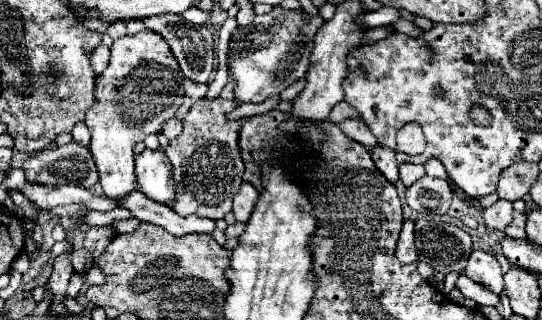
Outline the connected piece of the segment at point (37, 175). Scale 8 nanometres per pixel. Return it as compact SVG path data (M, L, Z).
M77 143L33 153L23 163L23 171L27 181L37 185L77 183L91 189L99 181L91 151Z

